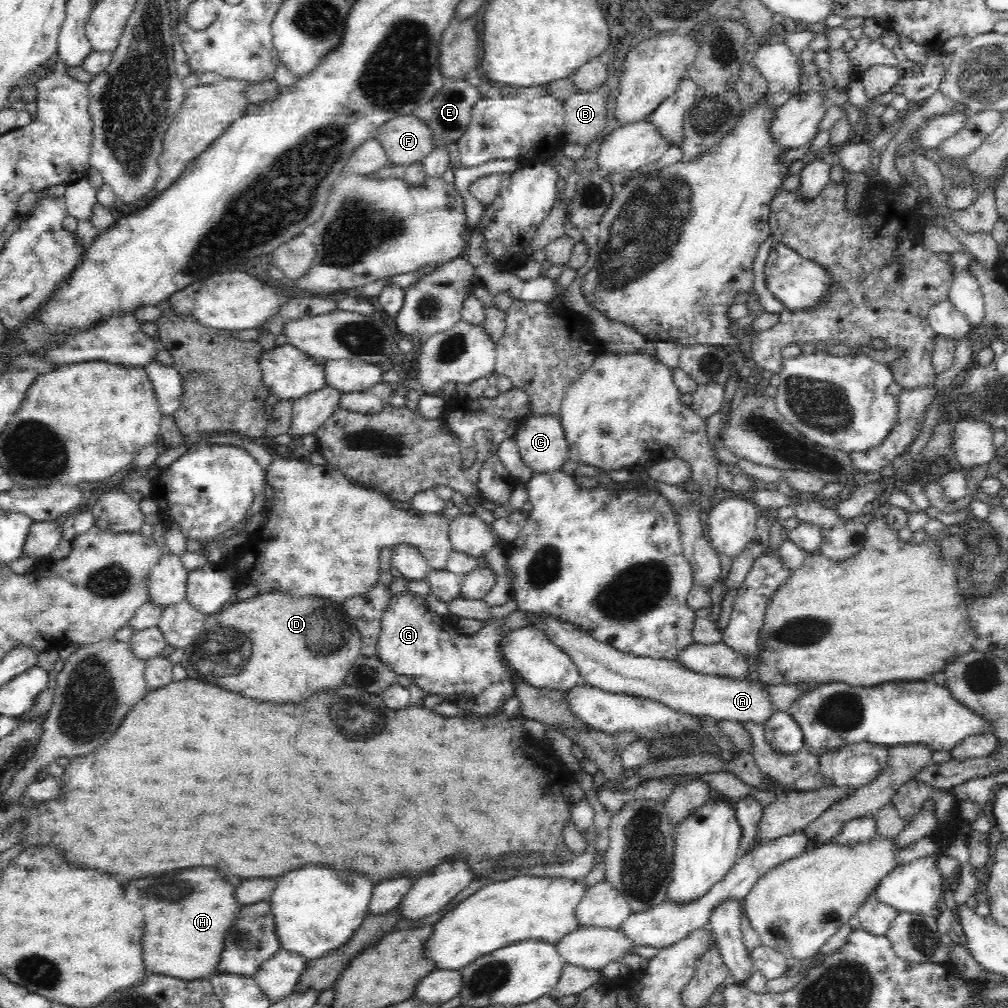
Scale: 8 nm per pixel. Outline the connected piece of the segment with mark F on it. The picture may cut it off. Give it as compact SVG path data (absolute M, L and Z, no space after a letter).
M393 117L377 128L375 139L386 153L386 161L394 167L418 163L433 151L432 133L418 117Z

